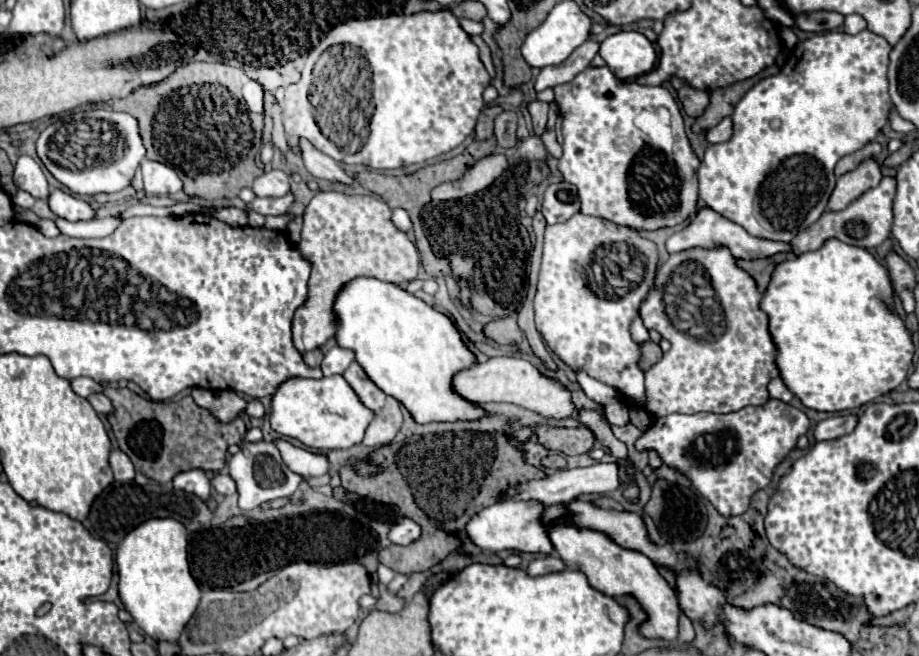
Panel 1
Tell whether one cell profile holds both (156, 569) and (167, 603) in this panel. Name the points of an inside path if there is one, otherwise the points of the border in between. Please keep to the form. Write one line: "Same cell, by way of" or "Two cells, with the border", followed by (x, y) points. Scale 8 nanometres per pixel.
Same cell, by way of (164, 585)

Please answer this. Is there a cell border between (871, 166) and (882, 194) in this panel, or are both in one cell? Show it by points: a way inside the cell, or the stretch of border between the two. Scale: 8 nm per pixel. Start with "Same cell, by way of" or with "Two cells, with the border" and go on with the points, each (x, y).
Two cells, with the border (827, 209), (831, 211), (844, 210), (850, 202), (859, 198), (864, 192), (876, 188), (882, 181), (882, 178), (885, 177)

